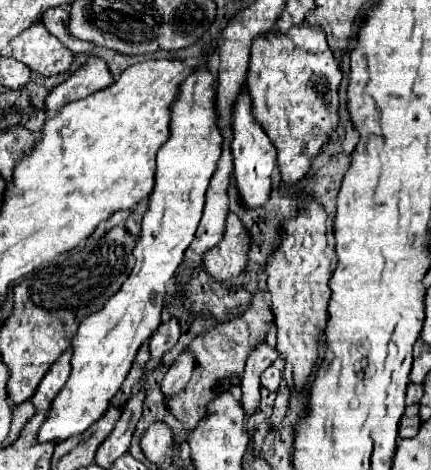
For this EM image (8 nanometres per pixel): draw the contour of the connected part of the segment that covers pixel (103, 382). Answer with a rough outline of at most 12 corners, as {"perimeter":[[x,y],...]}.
{"perimeter":[[214,76],[172,104],[136,264],[74,336],[40,442],[82,434],[162,324],[218,162]]}

